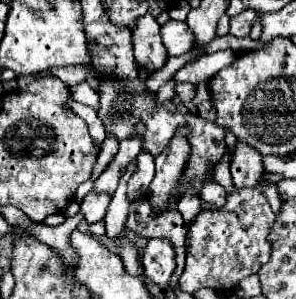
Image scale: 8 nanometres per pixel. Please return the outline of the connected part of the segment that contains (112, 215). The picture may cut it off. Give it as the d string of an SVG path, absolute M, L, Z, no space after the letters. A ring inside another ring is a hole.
M137 158L125 168L123 176L119 178L119 186L117 186L117 190L115 190L115 194L113 194L113 200L111 200L109 208L107 208L105 226L107 226L107 236L109 236L109 238L115 238L115 236L123 230L123 222L125 222L127 214L129 214L129 204L131 204L131 202L127 200L125 190L127 190L127 182L129 182L129 178L133 176L135 170L137 170Z

